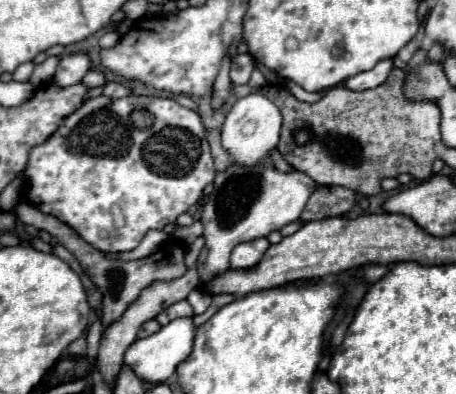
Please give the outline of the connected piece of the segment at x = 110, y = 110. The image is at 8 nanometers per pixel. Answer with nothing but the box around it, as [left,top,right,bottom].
[24,96,216,252]

